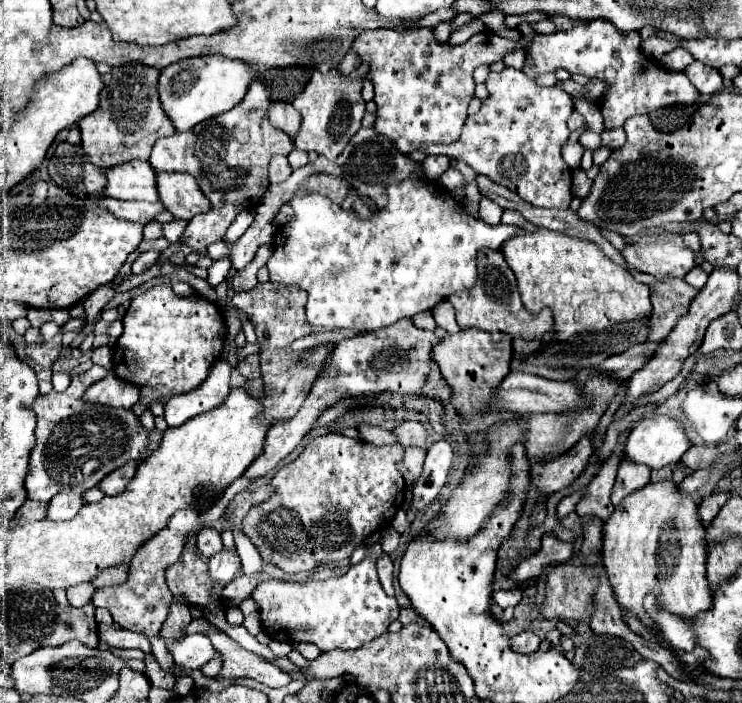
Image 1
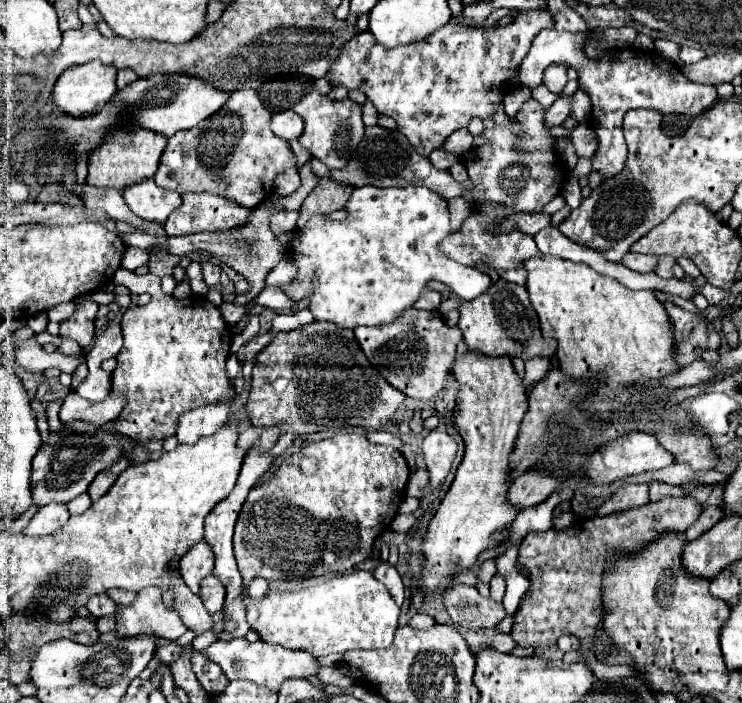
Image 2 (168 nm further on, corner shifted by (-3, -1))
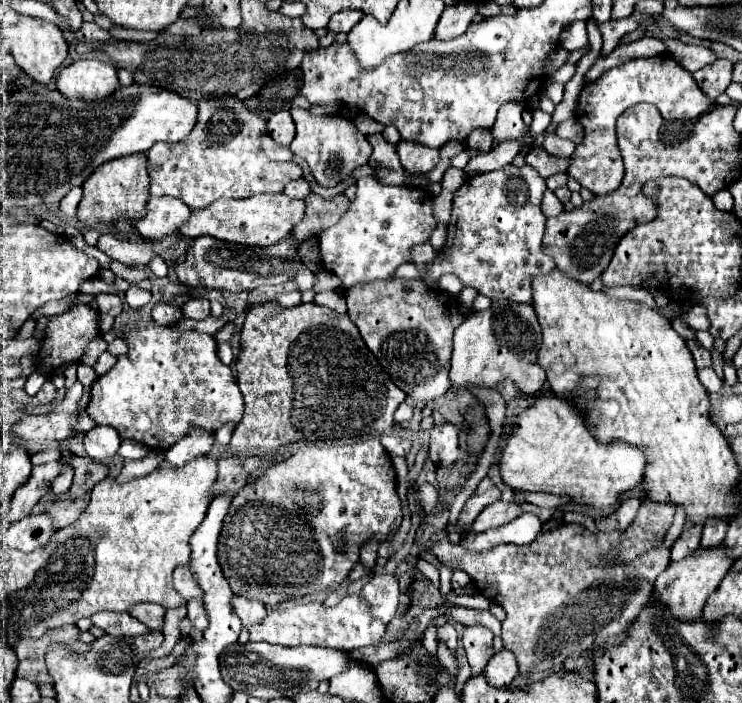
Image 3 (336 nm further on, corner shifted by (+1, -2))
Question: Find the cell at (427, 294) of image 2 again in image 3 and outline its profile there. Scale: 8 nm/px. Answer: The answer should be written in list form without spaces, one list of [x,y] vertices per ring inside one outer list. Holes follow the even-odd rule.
[[[506,165],[504,169],[472,175],[466,179],[466,183],[454,193],[454,207],[452,217],[448,223],[448,239],[446,245],[438,251],[434,251],[432,263],[426,265],[428,279],[424,279],[424,285],[430,287],[440,279],[444,273],[458,275],[466,287],[478,289],[478,293],[490,297],[490,299],[510,299],[516,303],[532,303],[532,279],[538,273],[550,273],[556,265],[554,259],[546,253],[542,253],[542,235],[546,217],[540,211],[540,203],[546,191],[546,179],[540,177],[536,169],[530,169],[530,165],[516,167]]]

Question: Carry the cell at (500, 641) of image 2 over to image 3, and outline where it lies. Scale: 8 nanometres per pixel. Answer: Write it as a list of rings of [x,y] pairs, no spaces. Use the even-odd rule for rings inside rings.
[[[480,625],[466,627],[462,645],[466,649],[466,657],[472,667],[472,675],[482,673],[486,663],[492,657],[492,631],[486,627],[480,627]]]

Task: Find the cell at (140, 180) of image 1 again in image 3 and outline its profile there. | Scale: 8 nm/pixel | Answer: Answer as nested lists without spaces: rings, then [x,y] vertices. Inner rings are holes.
[[[150,197],[144,217],[134,221],[134,229],[144,239],[160,239],[176,233],[178,227],[190,217],[190,207],[172,197]]]

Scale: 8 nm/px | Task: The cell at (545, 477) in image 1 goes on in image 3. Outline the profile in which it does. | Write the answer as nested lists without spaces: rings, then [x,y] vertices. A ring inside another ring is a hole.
[[[500,499],[494,501],[494,503],[490,503],[490,505],[476,517],[476,521],[472,523],[474,533],[482,533],[482,531],[488,531],[488,529],[492,529],[492,527],[500,527],[500,525],[516,519],[518,515],[524,513],[522,505],[524,505],[522,501],[510,501],[510,503],[506,503],[506,501],[500,501]]]

